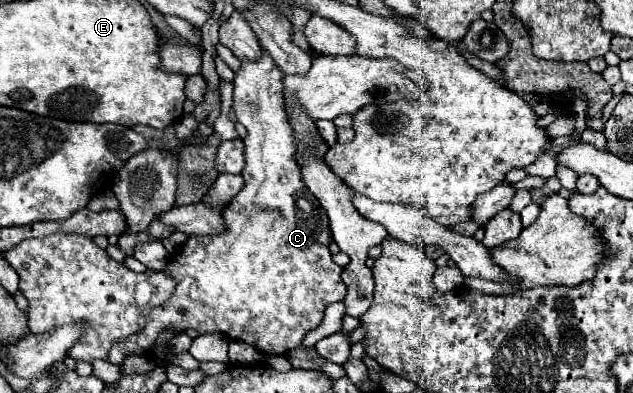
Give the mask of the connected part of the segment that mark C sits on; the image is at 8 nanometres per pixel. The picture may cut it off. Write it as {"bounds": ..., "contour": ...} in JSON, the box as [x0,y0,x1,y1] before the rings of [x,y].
{"bounds":[108,53,346,365],"contour":[[[264,53],[260,61],[244,61],[242,69],[236,73],[234,79],[234,113],[236,119],[248,129],[244,137],[244,159],[246,167],[242,177],[246,181],[244,189],[230,201],[230,205],[222,211],[226,221],[226,231],[214,237],[202,235],[186,235],[186,233],[172,233],[164,241],[166,251],[174,253],[166,265],[166,273],[174,277],[176,291],[166,301],[166,305],[156,307],[148,315],[146,329],[134,335],[134,339],[120,341],[112,351],[108,361],[120,365],[128,353],[138,351],[140,347],[146,349],[156,341],[158,333],[168,329],[174,333],[182,333],[186,329],[196,329],[198,333],[222,333],[228,339],[244,341],[266,355],[284,355],[290,349],[296,349],[304,335],[316,329],[324,317],[324,309],[346,297],[346,285],[340,279],[342,267],[332,261],[328,243],[332,241],[330,225],[326,211],[318,205],[318,199],[306,189],[298,163],[294,159],[296,143],[292,137],[290,123],[286,119],[284,109],[284,87],[282,87],[282,71],[270,63],[270,55]]]}

